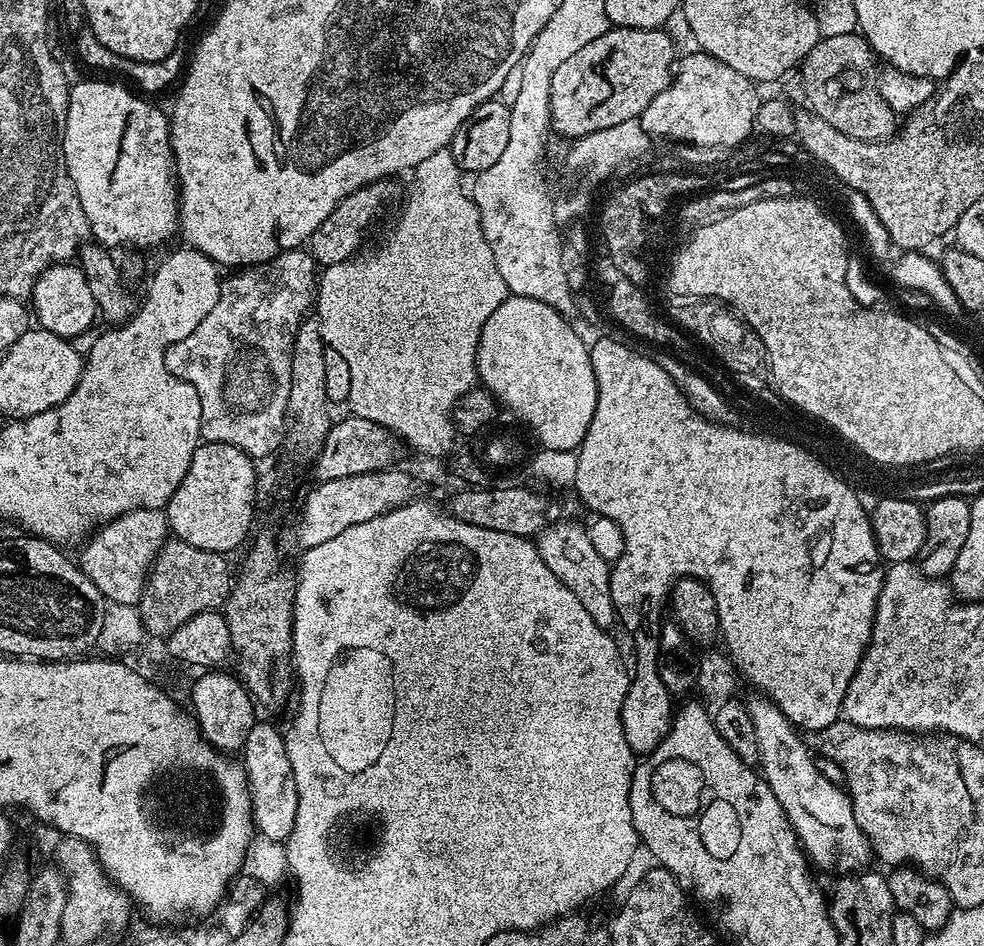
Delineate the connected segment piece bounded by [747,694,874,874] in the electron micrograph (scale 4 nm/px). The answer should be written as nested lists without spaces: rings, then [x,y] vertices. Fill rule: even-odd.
[[[763,694],[753,695],[753,700],[747,701],[748,713],[756,727],[758,734],[758,754],[760,763],[758,765],[759,775],[774,790],[774,798],[782,806],[786,818],[792,824],[792,829],[796,832],[796,839],[809,861],[816,864],[824,872],[836,872],[835,874],[856,873],[869,867],[868,859],[873,859],[874,853],[871,842],[862,834],[858,822],[854,818],[852,809],[852,798],[841,785],[830,782],[818,770],[816,760],[810,751],[801,733],[792,725],[790,721],[774,706],[774,702]]]

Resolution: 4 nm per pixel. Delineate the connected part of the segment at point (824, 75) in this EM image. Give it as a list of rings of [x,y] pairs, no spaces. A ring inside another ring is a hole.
[[[859,31],[821,38],[814,46],[814,50],[806,54],[802,65],[804,96],[808,99],[807,107],[822,118],[826,118],[826,122],[830,122],[834,130],[842,130],[842,134],[850,134],[850,138],[884,142],[897,135],[898,116],[879,93],[878,68],[872,65],[872,60],[874,61],[872,47],[868,45],[867,40],[860,35]]]

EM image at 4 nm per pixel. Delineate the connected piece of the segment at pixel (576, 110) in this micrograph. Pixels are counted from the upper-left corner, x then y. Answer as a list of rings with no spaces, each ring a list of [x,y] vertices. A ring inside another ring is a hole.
[[[609,27],[602,38],[594,38],[577,50],[571,58],[566,58],[562,66],[554,74],[554,82],[550,86],[549,114],[550,128],[560,136],[579,138],[586,134],[594,134],[598,130],[610,130],[610,126],[618,126],[618,122],[639,120],[641,114],[670,86],[674,69],[678,63],[677,45],[664,28],[617,28]]]

